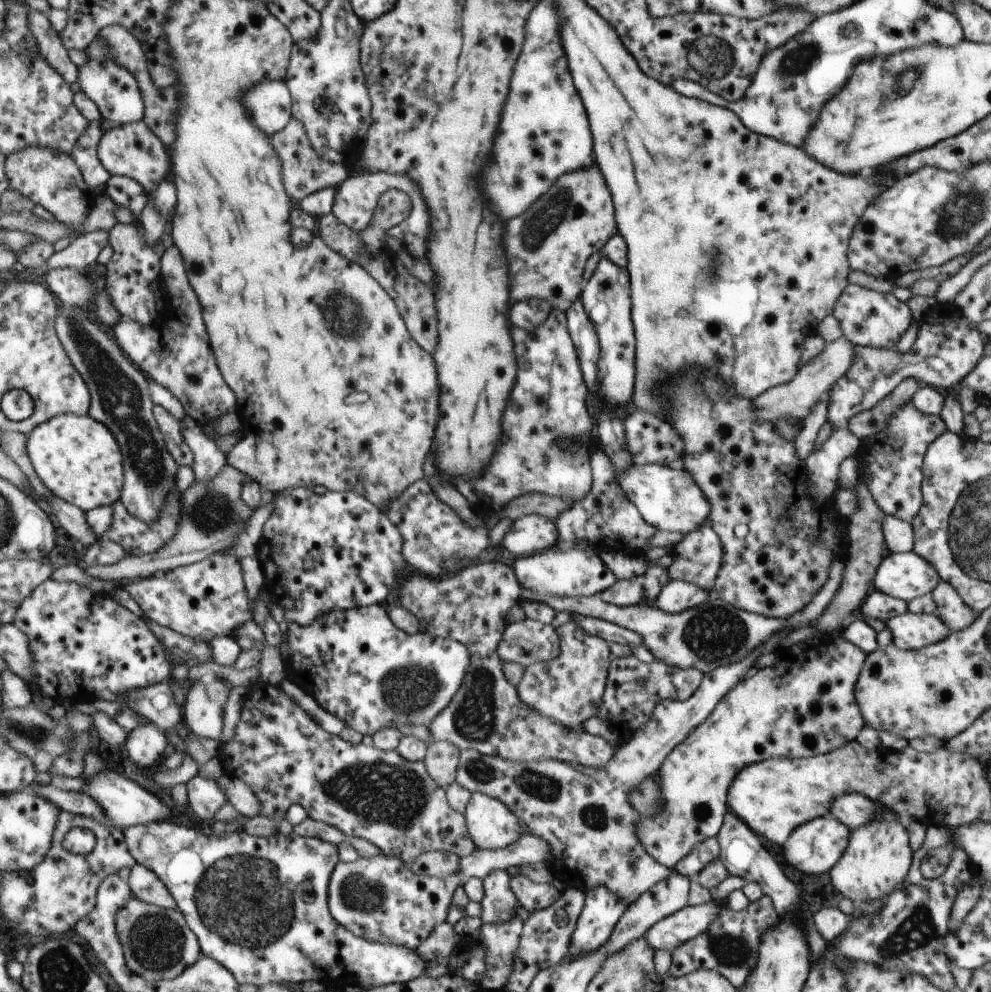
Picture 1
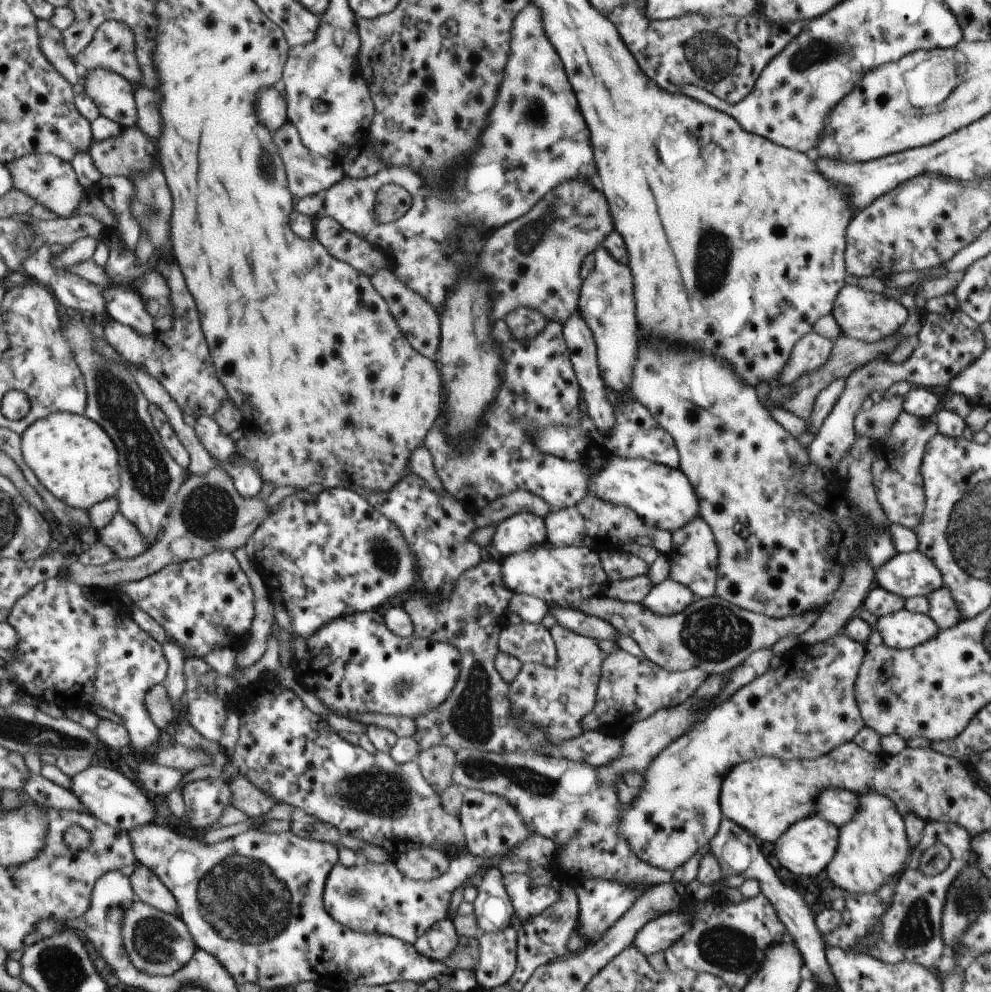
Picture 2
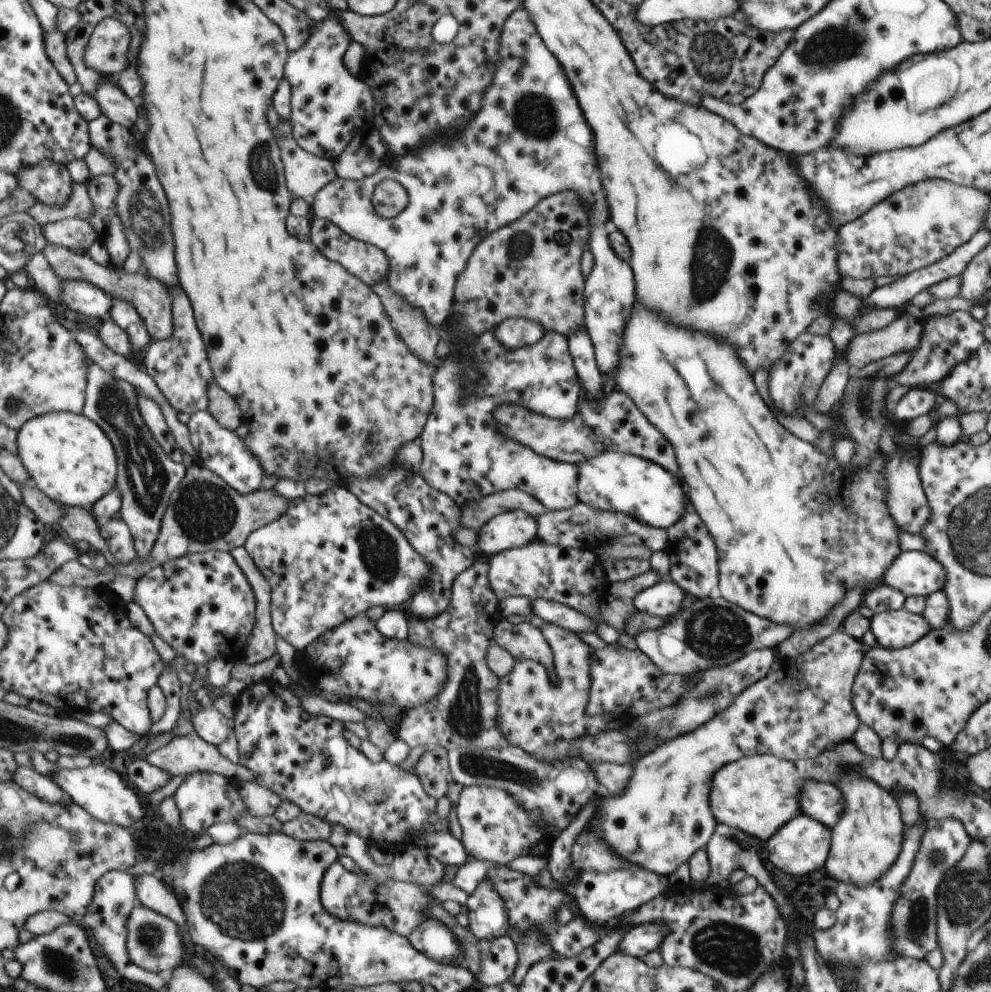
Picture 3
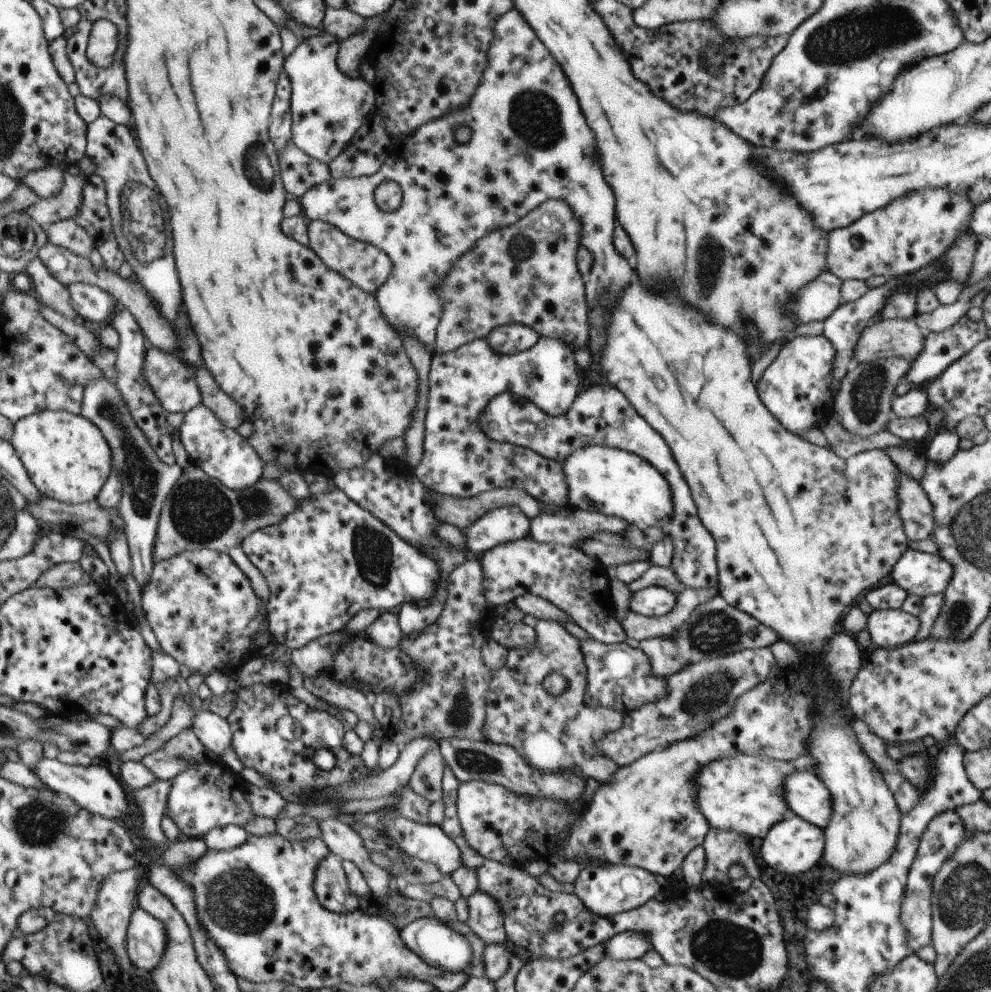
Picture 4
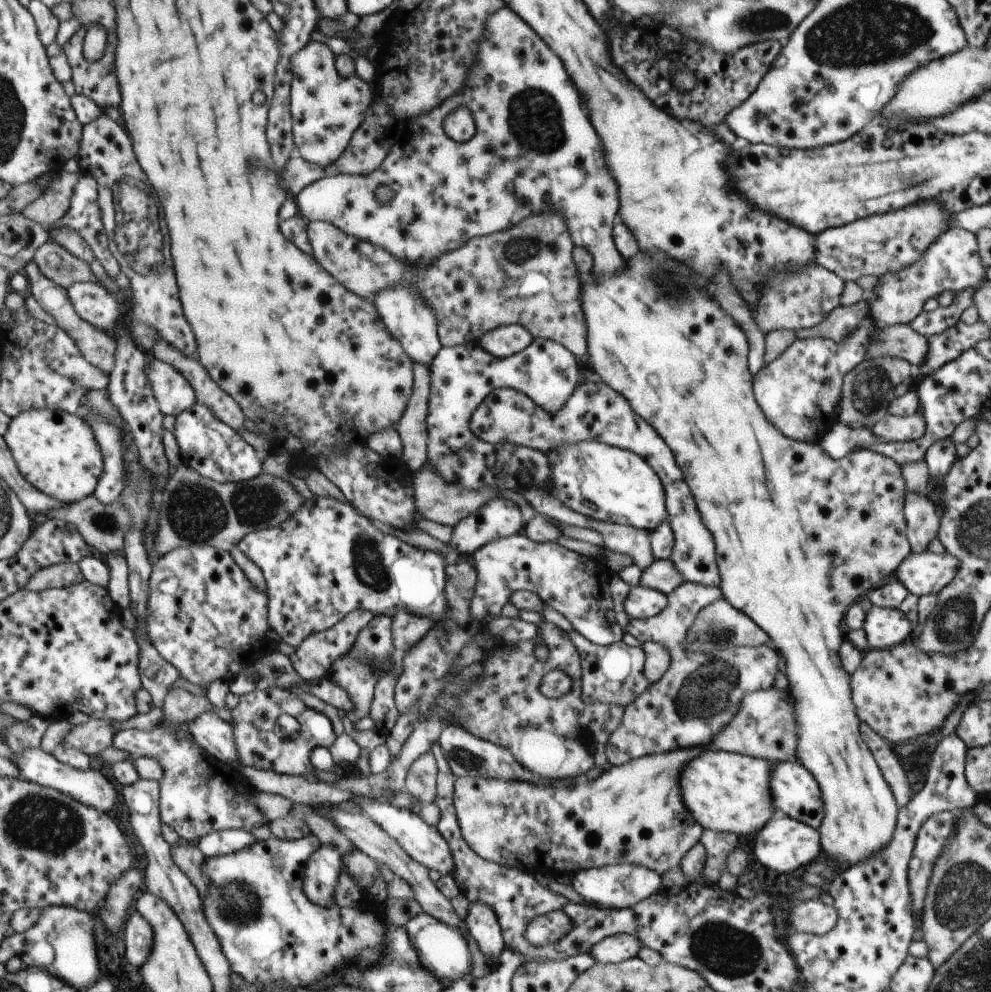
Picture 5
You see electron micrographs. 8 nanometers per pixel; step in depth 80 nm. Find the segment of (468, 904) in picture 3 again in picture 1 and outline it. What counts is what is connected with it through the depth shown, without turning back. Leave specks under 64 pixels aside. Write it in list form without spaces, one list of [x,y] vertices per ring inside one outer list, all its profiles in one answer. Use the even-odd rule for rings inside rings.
[[[495,869],[482,879],[484,895],[479,903],[482,908],[479,916],[482,924],[500,923],[515,915],[516,898],[510,889],[510,878],[506,869]]]

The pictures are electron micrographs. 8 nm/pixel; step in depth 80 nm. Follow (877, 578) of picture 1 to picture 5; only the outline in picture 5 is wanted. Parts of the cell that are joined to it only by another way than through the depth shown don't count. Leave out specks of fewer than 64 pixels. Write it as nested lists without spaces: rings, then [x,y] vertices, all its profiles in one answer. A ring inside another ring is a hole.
[[[927,550],[920,553],[911,553],[905,561],[902,561],[895,570],[895,578],[907,587],[909,594],[920,597],[921,595],[936,595],[949,585],[958,570],[958,559],[950,554],[933,554]]]

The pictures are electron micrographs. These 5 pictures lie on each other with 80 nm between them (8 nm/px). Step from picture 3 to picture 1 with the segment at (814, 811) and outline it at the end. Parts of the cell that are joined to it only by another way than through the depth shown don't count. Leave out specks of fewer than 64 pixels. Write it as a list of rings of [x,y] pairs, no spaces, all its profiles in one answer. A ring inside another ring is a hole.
[[[849,793],[834,799],[829,813],[853,831],[854,828],[870,823],[877,812],[876,801],[863,795]]]

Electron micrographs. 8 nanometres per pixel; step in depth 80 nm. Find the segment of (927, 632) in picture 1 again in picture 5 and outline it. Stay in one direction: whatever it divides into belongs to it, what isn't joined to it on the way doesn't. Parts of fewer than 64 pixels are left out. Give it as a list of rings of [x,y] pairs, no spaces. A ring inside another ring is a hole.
[[[872,606],[864,615],[862,629],[871,649],[889,649],[911,634],[911,622],[899,609]]]

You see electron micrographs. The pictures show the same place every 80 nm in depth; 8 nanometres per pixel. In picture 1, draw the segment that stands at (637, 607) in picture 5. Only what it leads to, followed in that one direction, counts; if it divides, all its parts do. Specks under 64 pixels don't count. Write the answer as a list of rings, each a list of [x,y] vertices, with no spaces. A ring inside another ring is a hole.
[[[669,580],[665,586],[661,587],[655,606],[663,612],[675,614],[682,610],[693,609],[697,605],[703,605],[713,595],[713,592],[708,594],[695,583]]]

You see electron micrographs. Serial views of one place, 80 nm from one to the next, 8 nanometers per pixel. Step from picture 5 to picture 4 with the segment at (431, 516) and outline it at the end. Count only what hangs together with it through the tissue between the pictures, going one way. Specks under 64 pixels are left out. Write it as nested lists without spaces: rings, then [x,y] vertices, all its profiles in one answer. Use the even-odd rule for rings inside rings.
[[[516,487],[493,488],[487,492],[479,492],[470,498],[445,496],[430,489],[429,494],[431,494],[429,504],[435,514],[433,518],[459,530],[469,528],[483,514],[499,506],[518,507],[529,520],[540,514],[539,504],[527,492]]]

